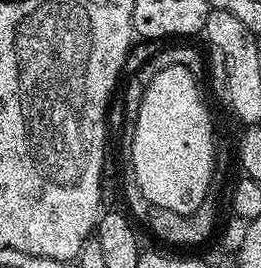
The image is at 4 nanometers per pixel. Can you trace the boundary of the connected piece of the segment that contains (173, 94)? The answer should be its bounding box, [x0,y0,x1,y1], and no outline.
[132,65,216,213]

